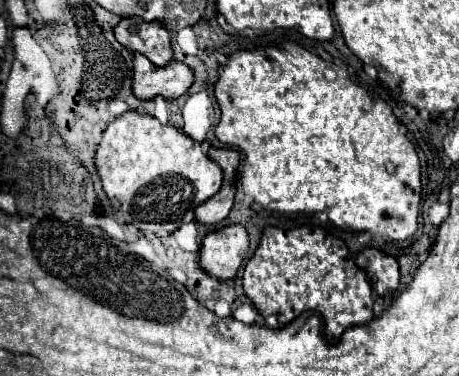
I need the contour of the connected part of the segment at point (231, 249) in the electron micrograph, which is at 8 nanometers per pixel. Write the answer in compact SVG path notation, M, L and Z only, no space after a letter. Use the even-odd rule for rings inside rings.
M231 224L203 238L199 264L209 276L215 276L219 280L231 280L235 278L247 252L249 232L243 224Z

